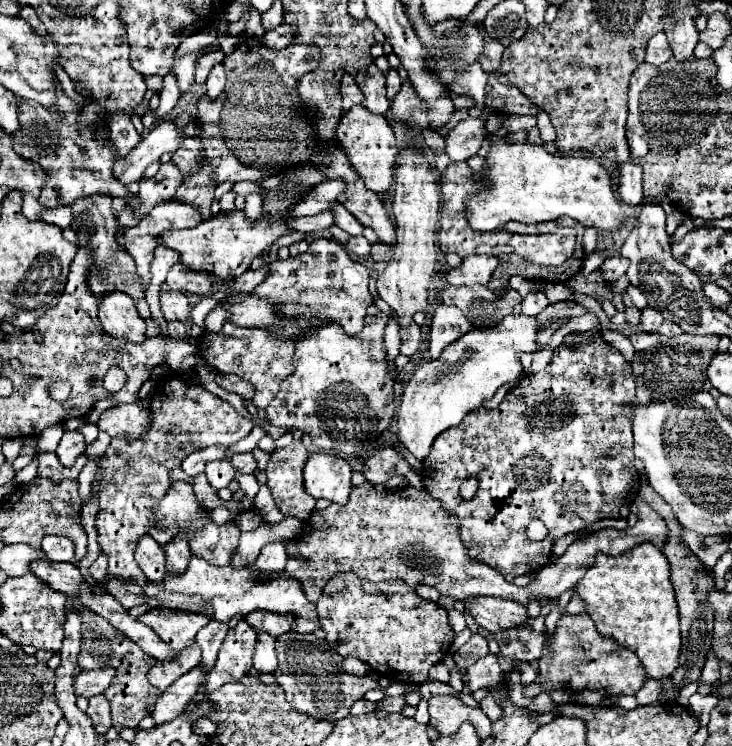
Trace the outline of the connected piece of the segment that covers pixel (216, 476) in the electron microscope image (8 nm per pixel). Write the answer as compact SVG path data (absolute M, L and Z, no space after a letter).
M214 460L214 462L208 462L206 464L206 478L208 482L220 490L220 488L226 488L232 480L234 480L234 470L230 466L230 460Z

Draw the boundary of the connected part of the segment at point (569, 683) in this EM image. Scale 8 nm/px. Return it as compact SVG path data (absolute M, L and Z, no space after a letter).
M562 614L554 638L548 638L544 646L540 658L540 676L534 684L524 688L524 696L536 696L540 692L550 692L552 688L588 688L606 692L614 678L628 678L628 694L636 694L648 680L638 656L632 650L618 646L612 638L602 636L588 614Z

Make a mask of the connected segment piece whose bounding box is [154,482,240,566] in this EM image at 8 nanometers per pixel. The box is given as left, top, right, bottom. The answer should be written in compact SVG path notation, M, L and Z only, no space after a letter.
M174 482L170 486L170 490L166 492L166 496L158 500L158 504L154 508L154 522L156 522L158 530L164 530L168 526L178 526L180 532L186 536L192 554L208 560L214 566L228 566L230 564L230 560L236 552L236 546L238 546L238 538L240 538L240 528L236 522L216 524L210 518L210 510L200 508L196 494L194 494L194 488L188 482Z

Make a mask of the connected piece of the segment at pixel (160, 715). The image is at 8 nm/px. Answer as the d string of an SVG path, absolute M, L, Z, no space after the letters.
M202 664L181 676L158 696L156 708L152 712L156 724L164 724L174 720L184 712L188 702L196 696L198 688L202 686L202 680L206 676L206 670Z

